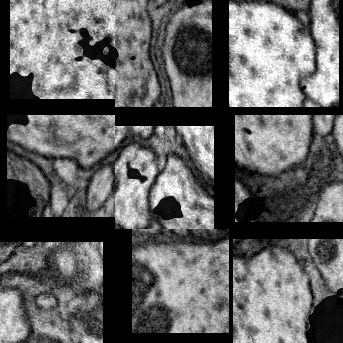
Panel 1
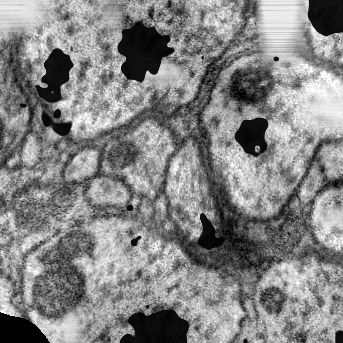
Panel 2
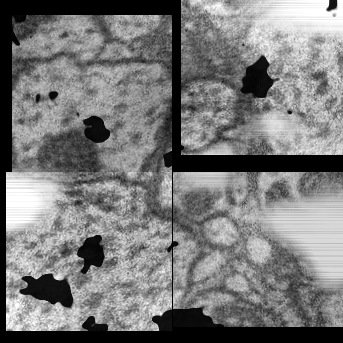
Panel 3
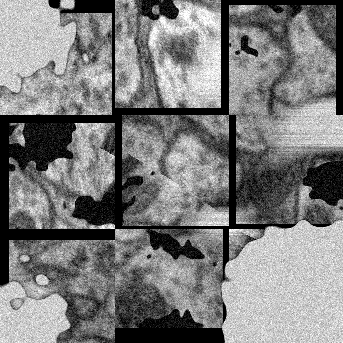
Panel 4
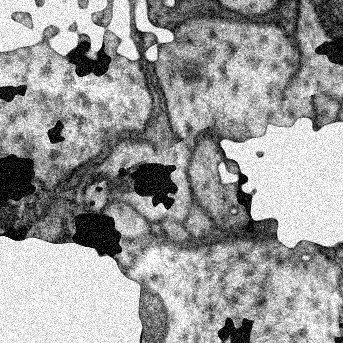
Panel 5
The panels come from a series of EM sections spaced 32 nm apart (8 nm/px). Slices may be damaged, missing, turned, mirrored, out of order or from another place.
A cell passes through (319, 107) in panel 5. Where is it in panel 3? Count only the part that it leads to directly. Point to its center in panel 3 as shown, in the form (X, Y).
(115, 51)

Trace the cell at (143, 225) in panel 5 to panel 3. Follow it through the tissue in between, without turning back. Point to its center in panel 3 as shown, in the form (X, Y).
(239, 186)

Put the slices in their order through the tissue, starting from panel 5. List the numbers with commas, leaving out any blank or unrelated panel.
5, 4, 2, 1, 3

